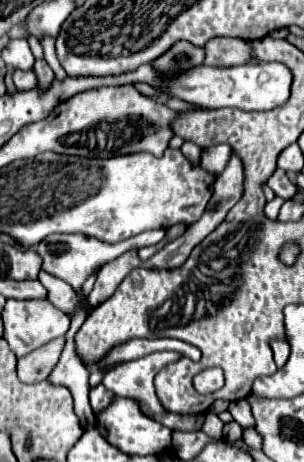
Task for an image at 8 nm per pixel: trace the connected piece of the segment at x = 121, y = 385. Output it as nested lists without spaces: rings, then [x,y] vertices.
[[[155,351],[151,355],[145,355],[141,359],[135,359],[135,361],[129,361],[129,363],[121,363],[117,365],[111,375],[105,375],[104,386],[113,391],[115,395],[119,397],[129,397],[129,399],[135,399],[139,403],[139,409],[143,409],[145,415],[149,415],[153,421],[173,429],[173,431],[199,431],[201,429],[201,421],[203,421],[203,415],[177,415],[177,413],[169,413],[161,407],[157,395],[155,395],[155,387],[153,387],[153,377],[157,375],[159,367],[167,365],[169,361],[177,361],[181,357],[181,353],[177,351]]]

